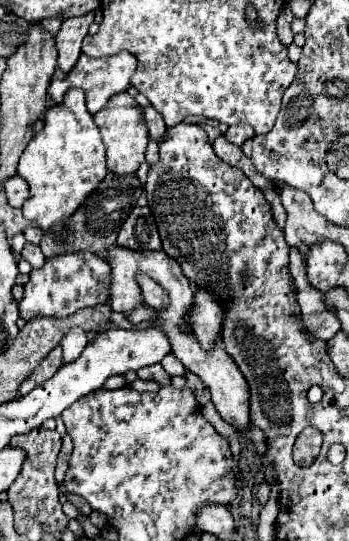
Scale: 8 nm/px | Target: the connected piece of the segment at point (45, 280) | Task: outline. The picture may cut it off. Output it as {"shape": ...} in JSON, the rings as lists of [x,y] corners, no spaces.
{"shape":[[[74,252],[46,258],[42,268],[30,272],[30,280],[24,284],[24,296],[20,300],[20,316],[30,320],[34,316],[64,318],[82,308],[104,304],[108,300],[108,274],[110,266],[106,260],[92,252]]]}

